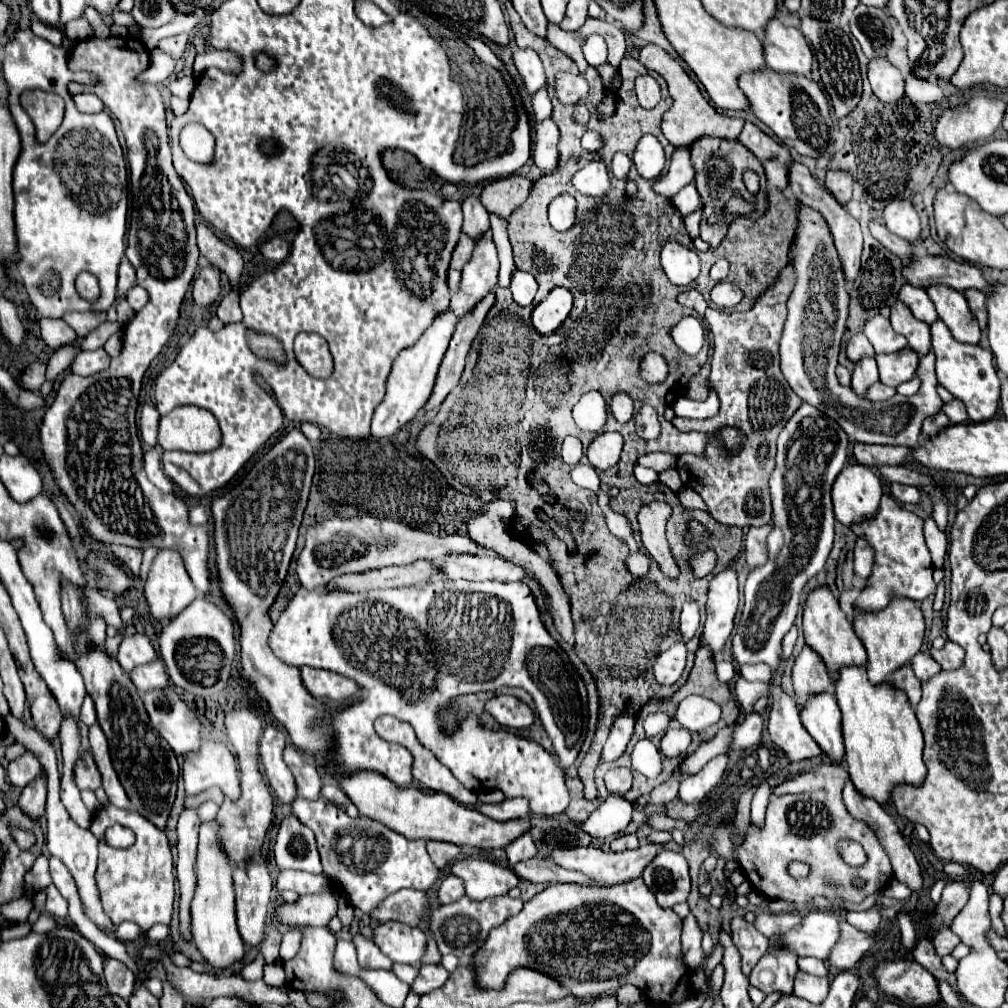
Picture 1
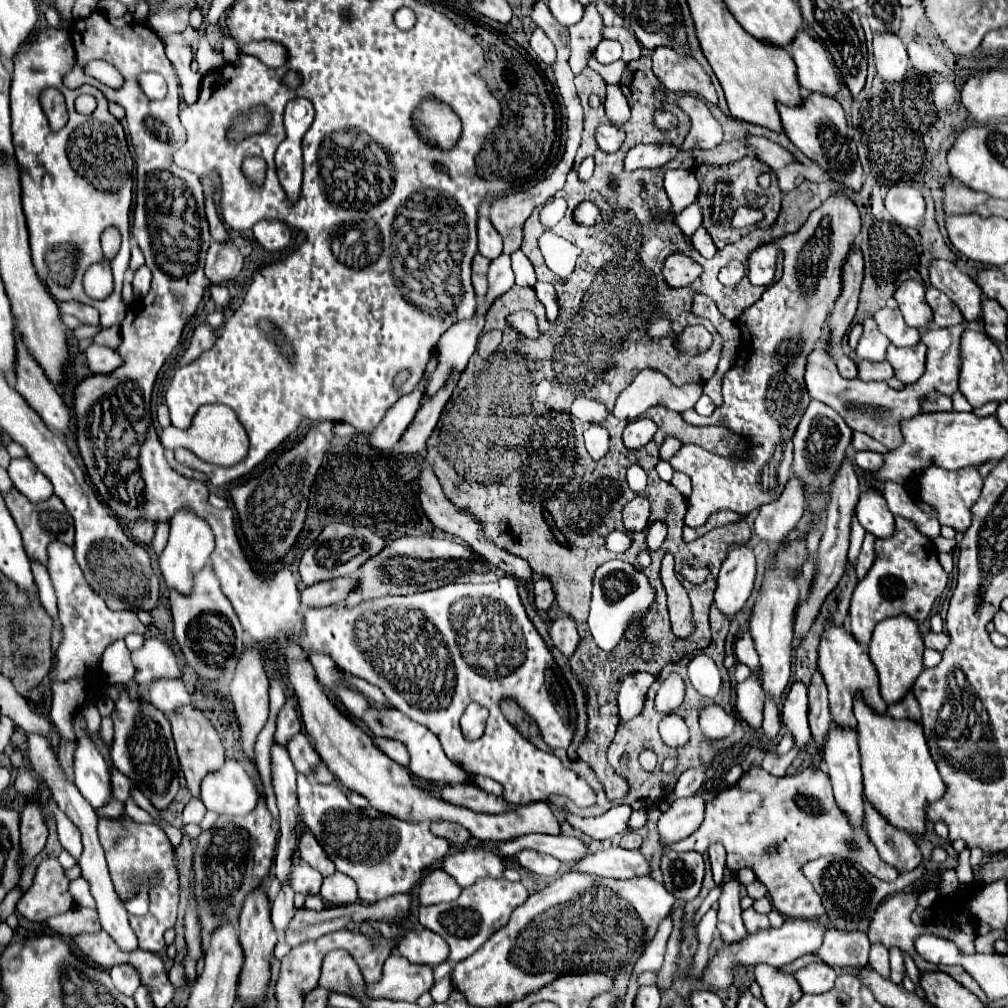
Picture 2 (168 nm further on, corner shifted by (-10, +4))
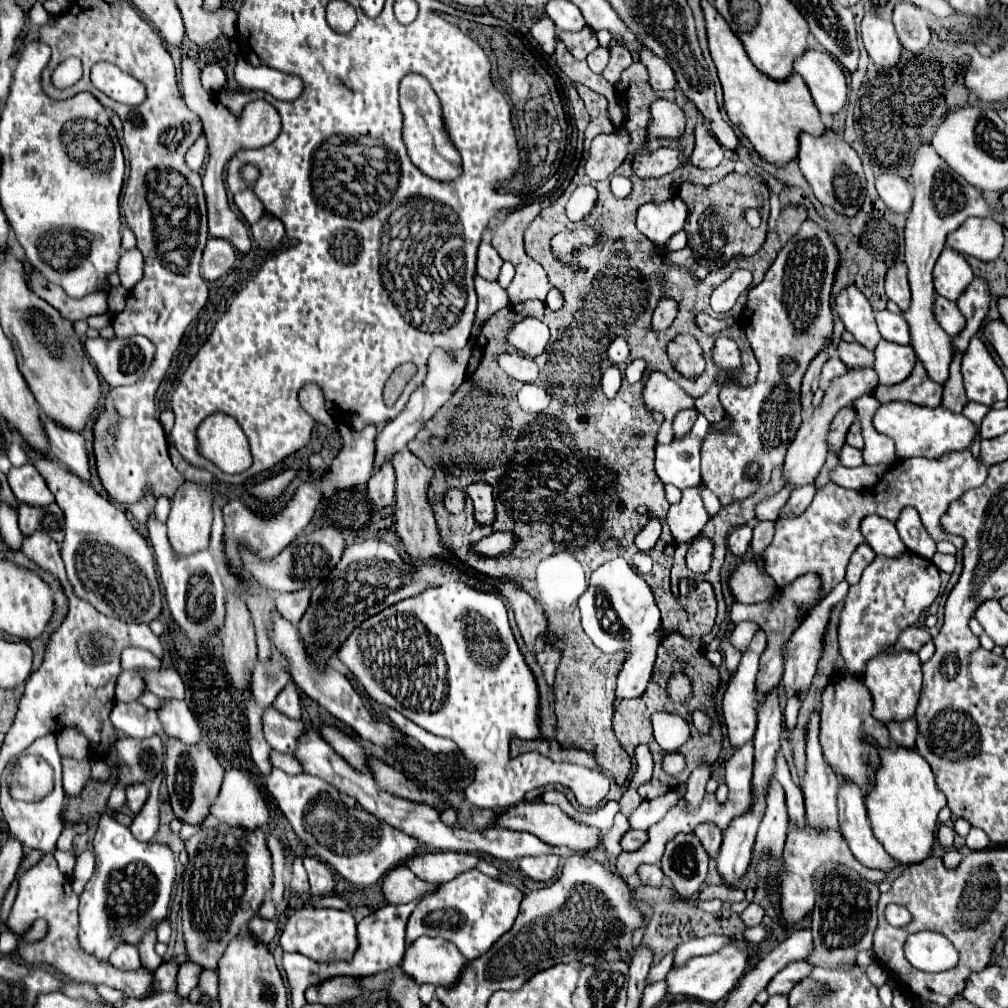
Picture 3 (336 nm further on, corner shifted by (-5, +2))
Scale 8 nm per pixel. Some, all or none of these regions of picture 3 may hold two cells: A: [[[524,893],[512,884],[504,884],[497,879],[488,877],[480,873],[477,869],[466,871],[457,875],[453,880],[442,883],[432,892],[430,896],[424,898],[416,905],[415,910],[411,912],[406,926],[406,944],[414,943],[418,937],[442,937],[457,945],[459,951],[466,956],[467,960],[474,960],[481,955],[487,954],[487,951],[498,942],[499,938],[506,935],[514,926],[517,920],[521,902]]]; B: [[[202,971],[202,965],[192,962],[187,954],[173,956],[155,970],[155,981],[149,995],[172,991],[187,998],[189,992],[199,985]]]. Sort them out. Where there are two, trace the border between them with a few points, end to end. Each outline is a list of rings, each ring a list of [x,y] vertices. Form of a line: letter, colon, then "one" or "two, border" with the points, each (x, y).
A: one
B: two, border (190, 960), (183, 962), (176, 973), (176, 991)

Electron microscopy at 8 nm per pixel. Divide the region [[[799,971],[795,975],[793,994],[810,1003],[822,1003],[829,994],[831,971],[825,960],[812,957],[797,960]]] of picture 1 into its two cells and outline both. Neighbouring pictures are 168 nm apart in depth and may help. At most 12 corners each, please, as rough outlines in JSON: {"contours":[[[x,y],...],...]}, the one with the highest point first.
{"contours":[[[799,958],[800,971],[811,975],[831,977],[825,960]],[[799,970],[793,994],[822,1003],[829,994],[830,977]]]}

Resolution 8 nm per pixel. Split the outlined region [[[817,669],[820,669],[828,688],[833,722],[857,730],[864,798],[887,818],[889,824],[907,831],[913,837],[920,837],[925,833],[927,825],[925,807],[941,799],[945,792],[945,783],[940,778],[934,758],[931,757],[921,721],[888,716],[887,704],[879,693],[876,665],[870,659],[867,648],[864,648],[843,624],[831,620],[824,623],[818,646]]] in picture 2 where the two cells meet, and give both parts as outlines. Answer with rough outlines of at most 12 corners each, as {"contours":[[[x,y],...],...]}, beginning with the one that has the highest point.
{"contours":[[[824,623],[817,669],[834,723],[857,728],[853,699],[887,714],[876,665],[843,624]],[[853,699],[863,796],[920,837],[945,783],[921,721]]]}

